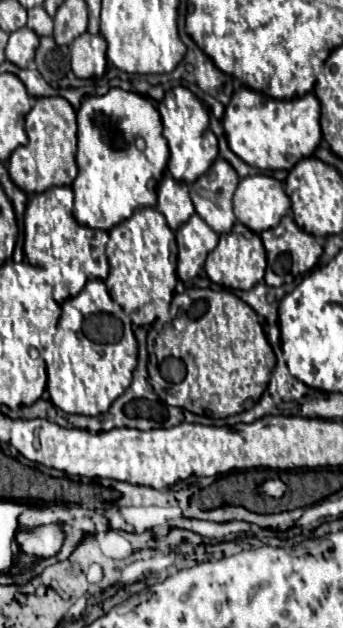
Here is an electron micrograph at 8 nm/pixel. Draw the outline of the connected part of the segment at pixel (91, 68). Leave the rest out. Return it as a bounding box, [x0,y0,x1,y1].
[70,33,107,79]

